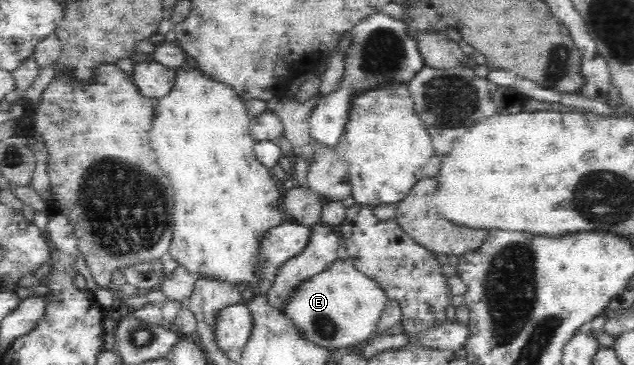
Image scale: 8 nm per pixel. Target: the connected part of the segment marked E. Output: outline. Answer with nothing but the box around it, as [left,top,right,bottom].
[286,259,387,348]

